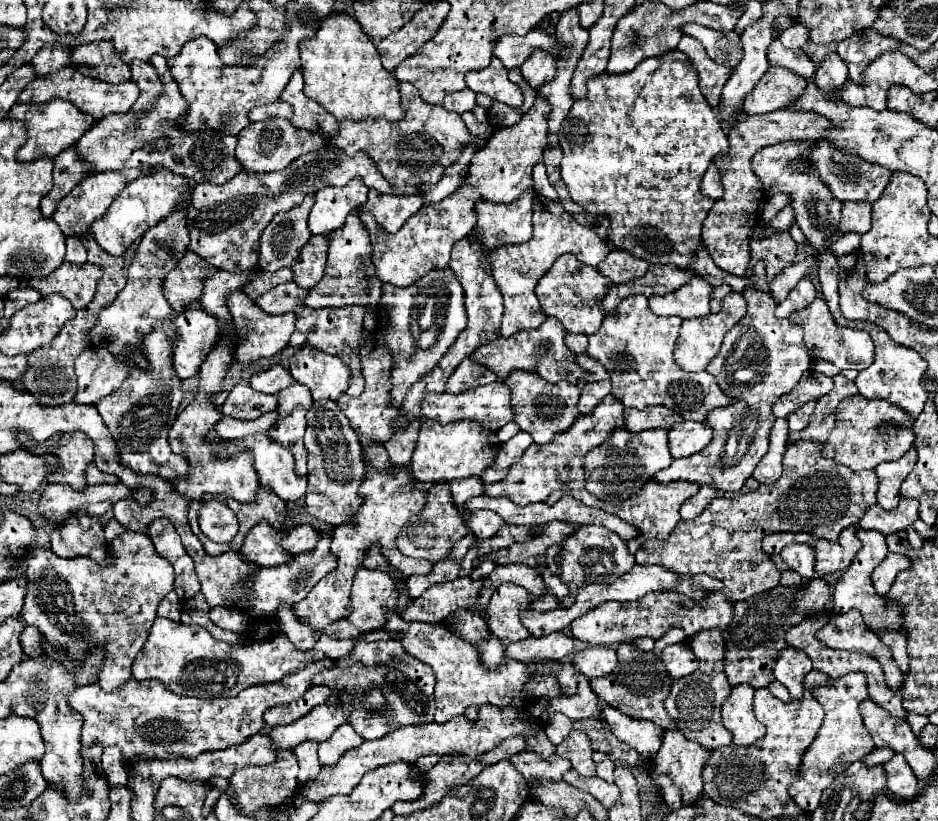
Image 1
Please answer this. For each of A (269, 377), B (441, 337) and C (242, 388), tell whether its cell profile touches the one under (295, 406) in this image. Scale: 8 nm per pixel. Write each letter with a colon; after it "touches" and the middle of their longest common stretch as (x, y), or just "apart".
A: touches (285, 387)
B: apart
C: touches (276, 403)

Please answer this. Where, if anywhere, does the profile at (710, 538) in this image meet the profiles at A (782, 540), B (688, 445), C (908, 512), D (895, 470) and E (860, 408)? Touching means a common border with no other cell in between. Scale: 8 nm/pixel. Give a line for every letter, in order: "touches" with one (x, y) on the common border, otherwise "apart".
A: touches (779, 533)
B: apart
C: touches (865, 512)
D: touches (877, 485)
E: touches (841, 463)

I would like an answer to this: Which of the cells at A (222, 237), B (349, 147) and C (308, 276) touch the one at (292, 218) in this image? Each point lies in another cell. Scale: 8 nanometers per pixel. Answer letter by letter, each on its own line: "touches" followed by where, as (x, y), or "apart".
A: touches (269, 222)
B: apart
C: touches (299, 249)

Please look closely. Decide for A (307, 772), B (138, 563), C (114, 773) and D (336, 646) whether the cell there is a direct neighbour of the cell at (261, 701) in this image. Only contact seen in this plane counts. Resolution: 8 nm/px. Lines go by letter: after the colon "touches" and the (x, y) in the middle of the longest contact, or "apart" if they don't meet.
A: apart
B: touches (115, 689)
C: touches (120, 749)
D: touches (226, 697)

